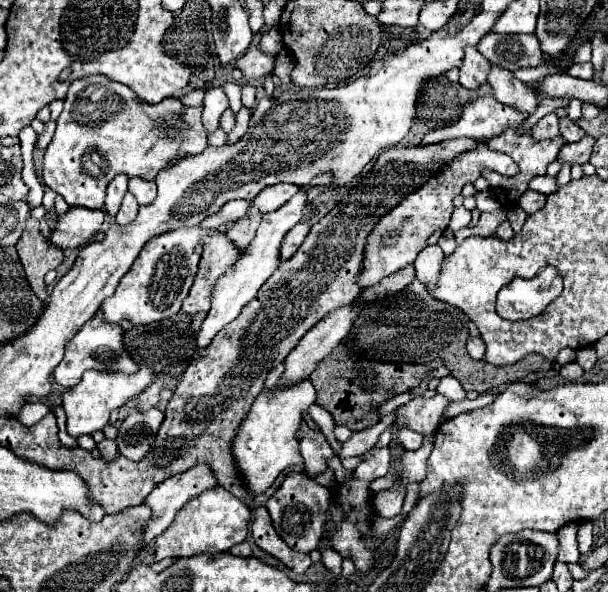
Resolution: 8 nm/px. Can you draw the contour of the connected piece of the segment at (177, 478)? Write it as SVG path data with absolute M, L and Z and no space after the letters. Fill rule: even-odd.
M197 464L191 470L169 476L165 482L153 488L145 504L151 506L153 516L147 520L145 540L153 540L161 534L175 518L175 514L201 492L215 488L219 482L209 464Z

